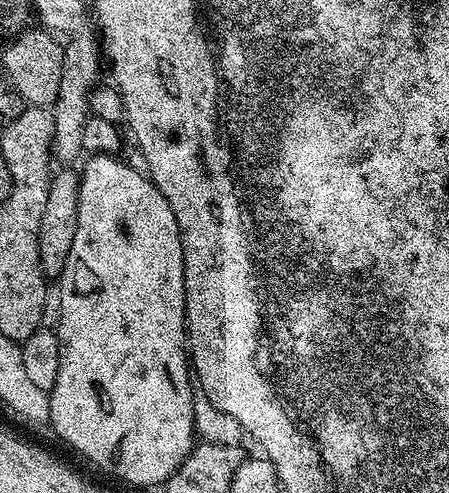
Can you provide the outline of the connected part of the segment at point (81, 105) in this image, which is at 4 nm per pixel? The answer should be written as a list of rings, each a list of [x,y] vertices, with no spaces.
[[[83,32],[64,45],[64,62],[61,66],[59,94],[51,106],[53,114],[53,156],[61,160],[73,160],[82,155],[83,126],[91,114],[91,87],[94,87],[103,68],[103,56],[98,37]]]

